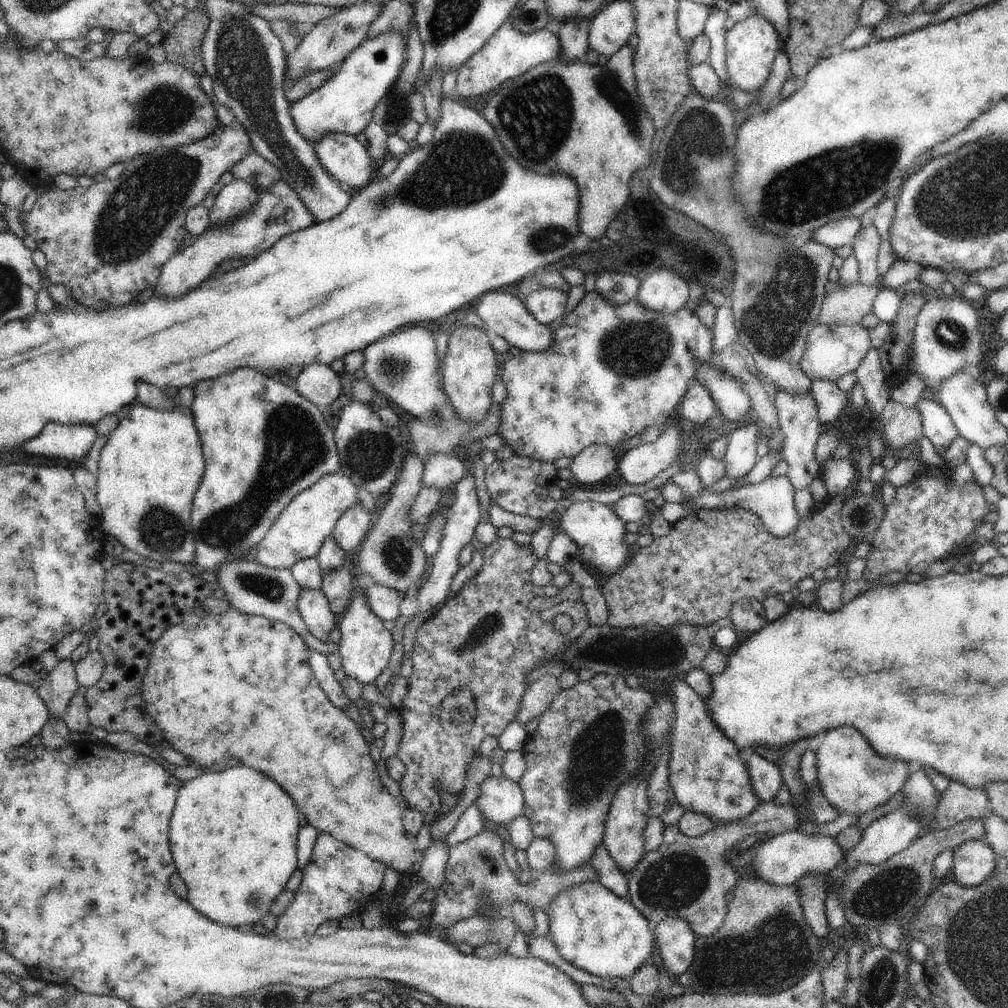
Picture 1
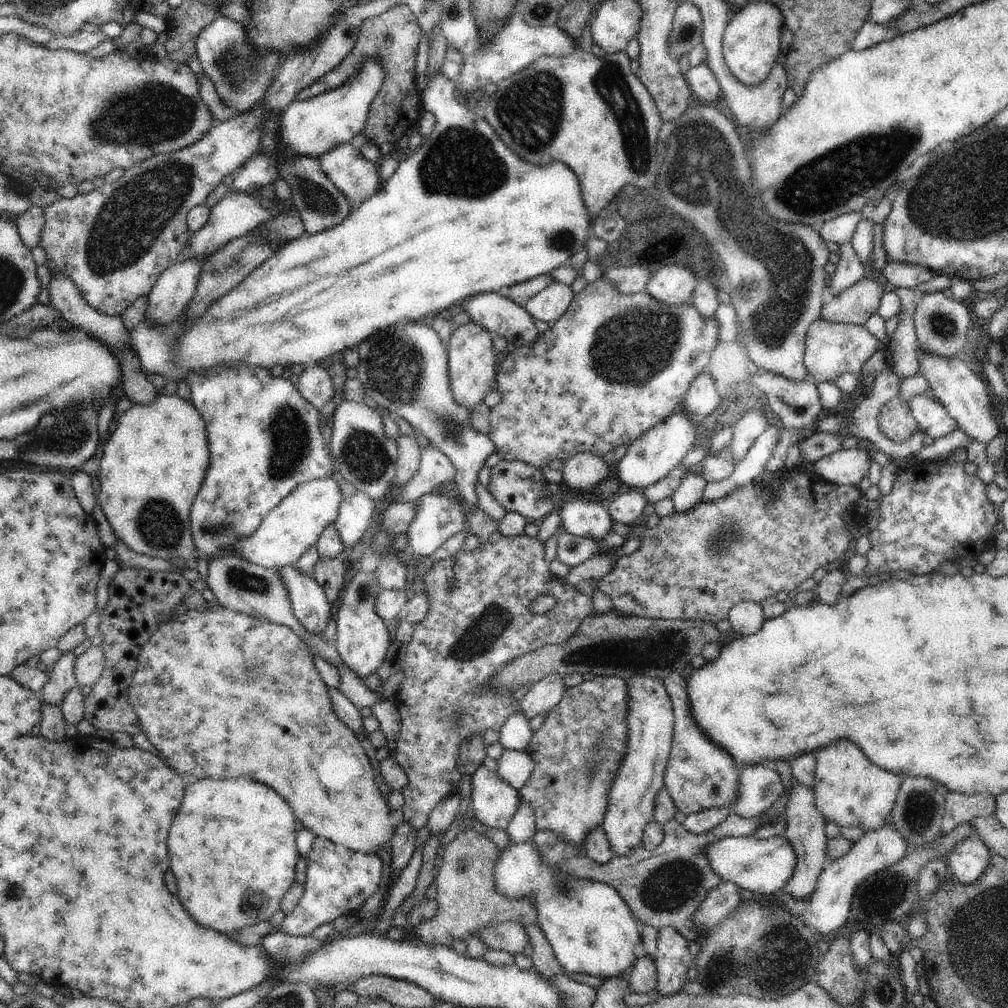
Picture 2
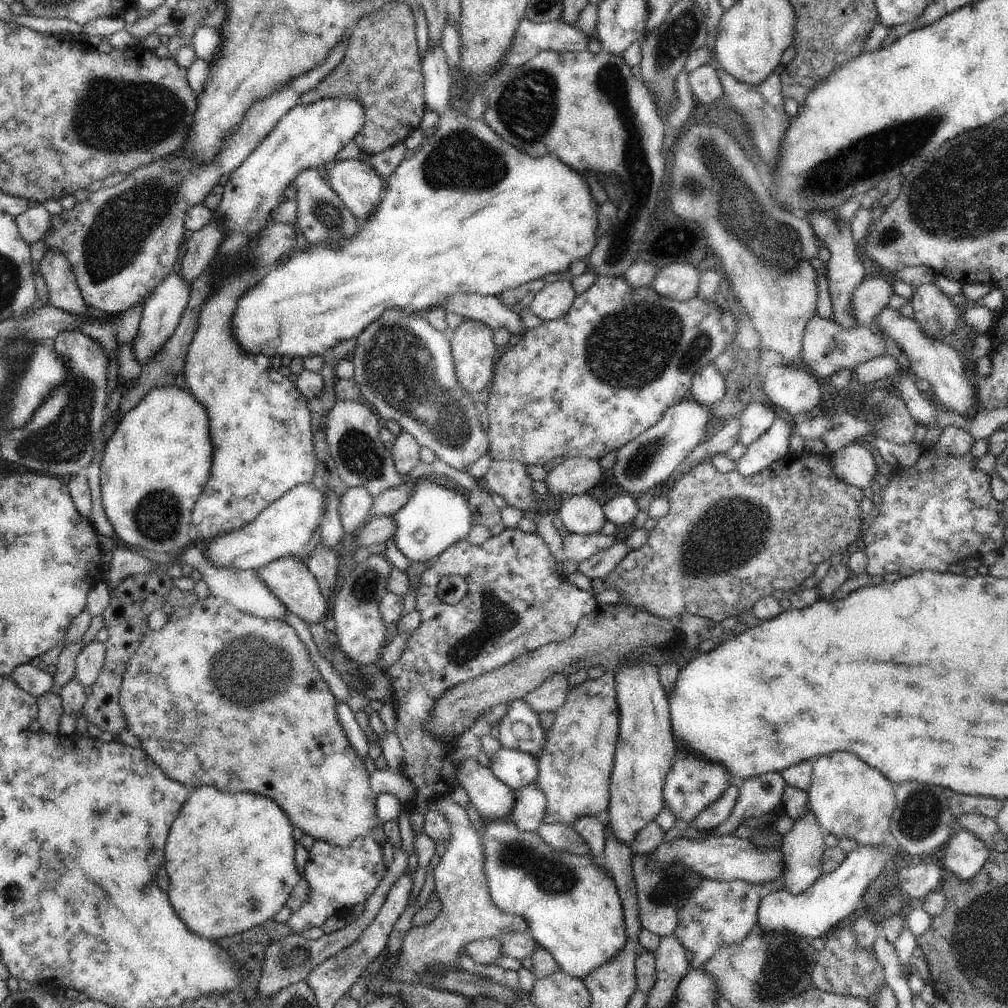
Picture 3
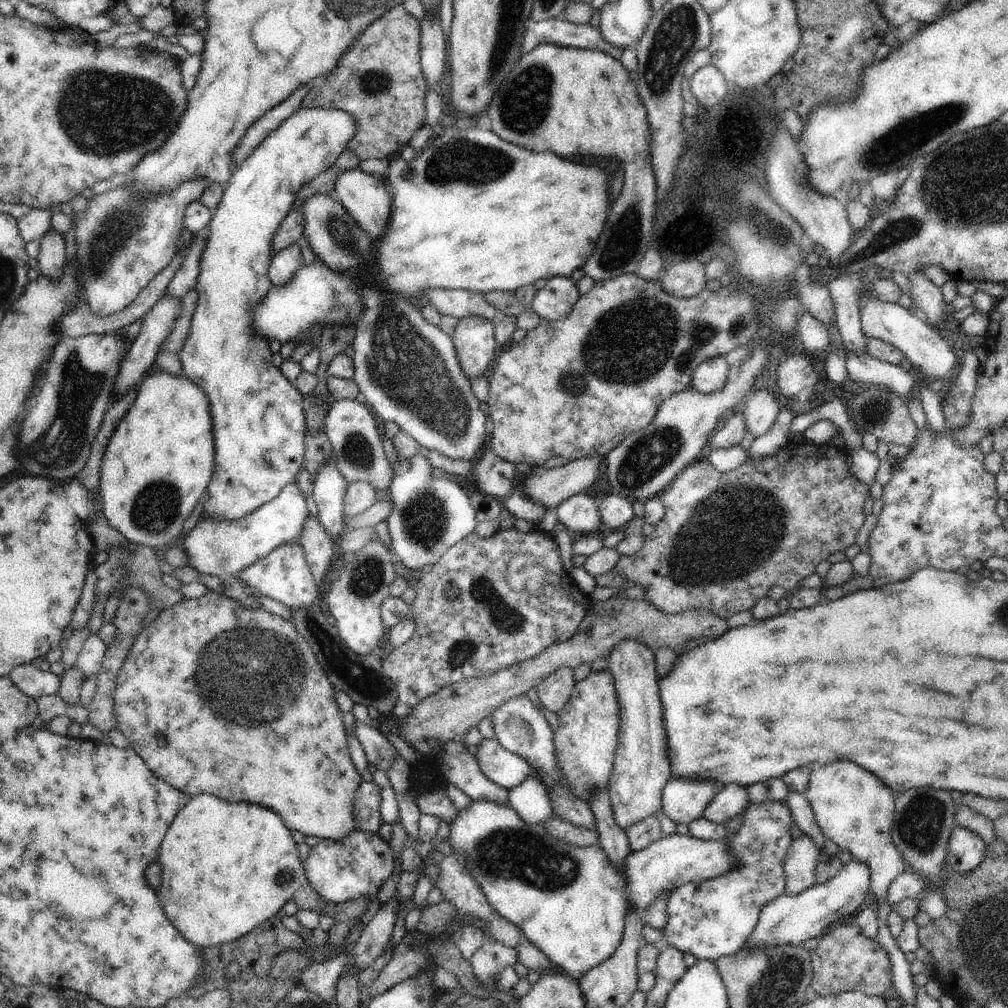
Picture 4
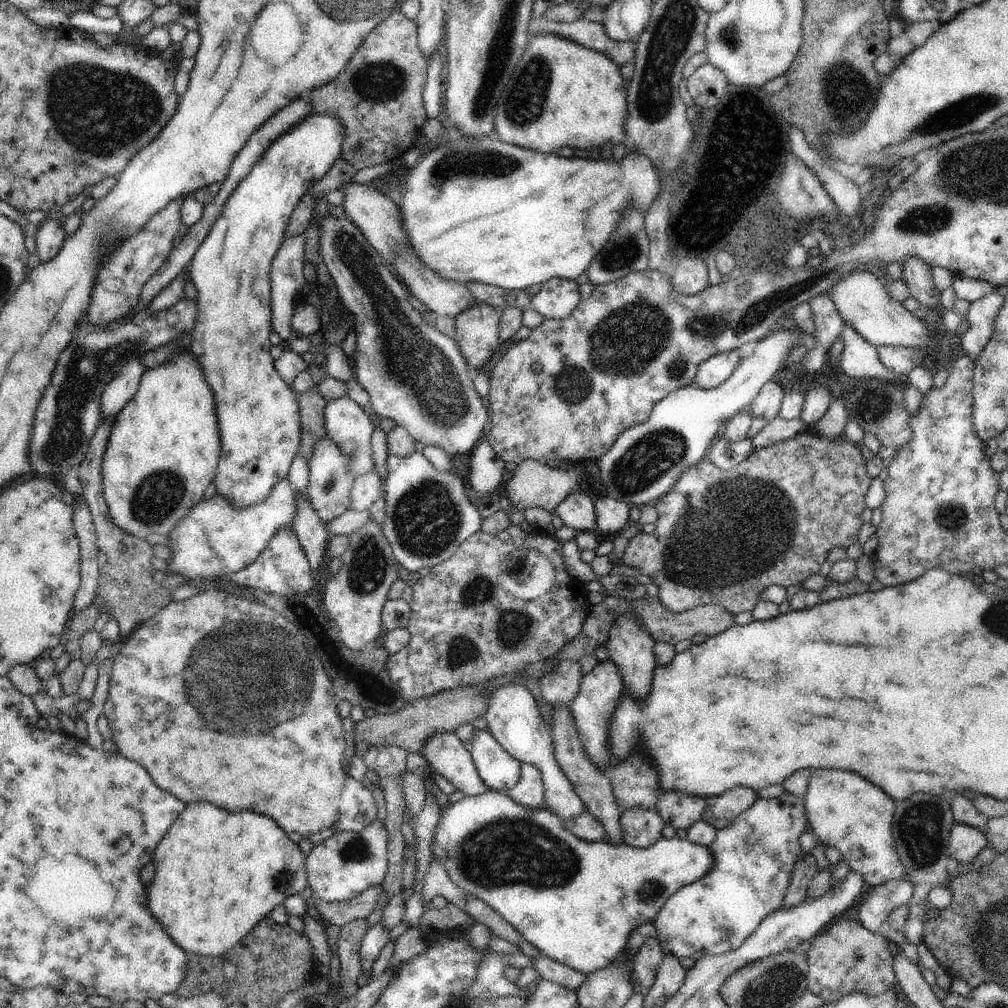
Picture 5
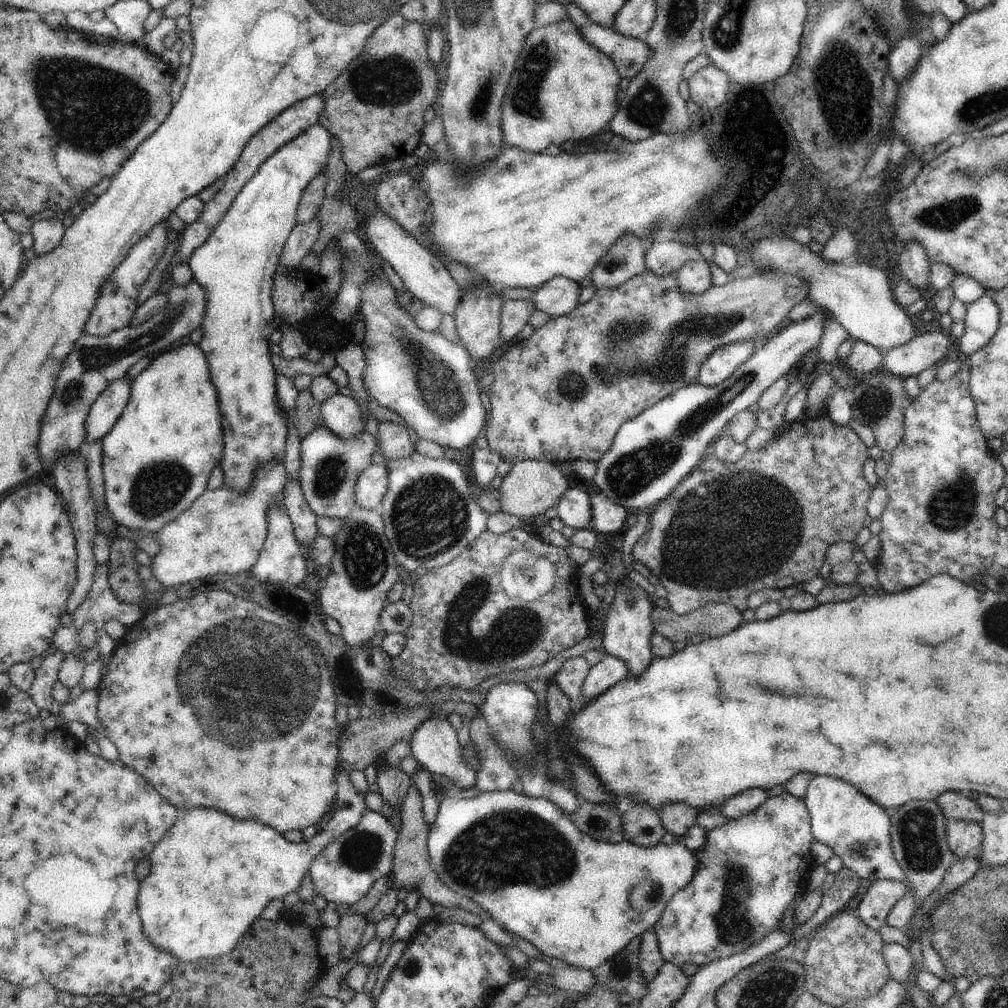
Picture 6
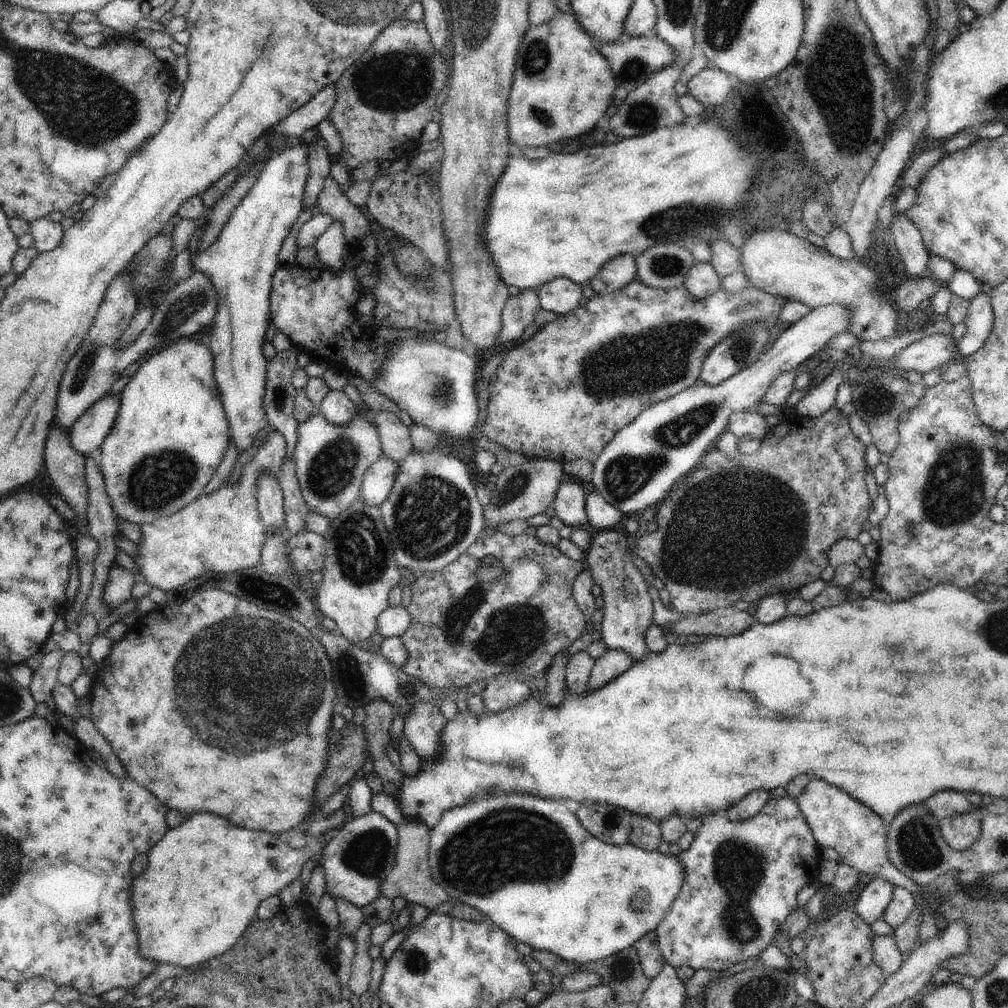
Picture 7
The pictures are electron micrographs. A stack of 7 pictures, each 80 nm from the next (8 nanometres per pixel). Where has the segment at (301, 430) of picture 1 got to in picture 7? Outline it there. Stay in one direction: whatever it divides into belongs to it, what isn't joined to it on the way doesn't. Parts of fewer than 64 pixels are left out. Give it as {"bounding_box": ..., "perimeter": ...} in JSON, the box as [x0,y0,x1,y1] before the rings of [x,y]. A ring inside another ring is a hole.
{"bounding_box":[190,141,310,454],"perimeter":[[[303,141],[298,147],[293,147],[275,157],[270,156],[256,184],[253,184],[242,202],[235,208],[234,214],[221,230],[217,240],[203,253],[191,252],[190,259],[194,270],[209,276],[220,298],[218,312],[214,318],[210,350],[216,360],[216,380],[218,380],[222,398],[224,398],[224,408],[226,408],[231,428],[230,434],[236,442],[239,454],[252,446],[256,436],[262,438],[262,442],[257,444],[260,447],[267,443],[267,436],[274,430],[263,409],[268,364],[268,360],[264,358],[263,344],[266,340],[267,321],[271,318],[268,294],[270,294],[273,274],[280,266],[278,253],[282,242],[288,236],[298,215],[303,211],[306,180],[310,174],[307,156],[307,146],[303,144]]]}

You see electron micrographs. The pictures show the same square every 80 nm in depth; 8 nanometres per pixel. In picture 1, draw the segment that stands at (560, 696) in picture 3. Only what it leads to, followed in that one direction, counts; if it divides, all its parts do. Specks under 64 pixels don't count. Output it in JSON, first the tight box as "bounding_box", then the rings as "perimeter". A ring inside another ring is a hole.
{"bounding_box":[516,674,561,725],"perimeter":[[[546,674],[535,680],[524,691],[516,720],[526,725],[536,716],[543,715],[561,689],[559,678],[555,675]]]}

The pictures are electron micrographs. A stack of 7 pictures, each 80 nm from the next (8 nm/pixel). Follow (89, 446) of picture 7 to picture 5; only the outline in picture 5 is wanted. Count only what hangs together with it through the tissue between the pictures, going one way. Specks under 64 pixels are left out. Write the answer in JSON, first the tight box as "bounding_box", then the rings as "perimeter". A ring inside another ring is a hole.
{"bounding_box":[99,358,148,421],"perimeter":[[[140,358],[128,362],[106,385],[99,406],[102,421],[115,421],[118,413],[134,398],[142,374],[148,369],[140,363]]]}

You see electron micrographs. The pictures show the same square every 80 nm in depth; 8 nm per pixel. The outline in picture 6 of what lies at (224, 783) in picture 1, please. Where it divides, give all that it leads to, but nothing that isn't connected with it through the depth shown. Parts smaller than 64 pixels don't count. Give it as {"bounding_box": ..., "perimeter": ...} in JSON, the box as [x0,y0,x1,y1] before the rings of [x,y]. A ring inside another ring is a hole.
{"bounding_box":[138,768,370,964],"perimeter":[[[342,768],[338,769],[336,813],[325,828],[309,841],[293,843],[270,826],[260,826],[256,822],[236,822],[230,816],[210,808],[190,810],[182,820],[178,820],[172,830],[164,834],[162,842],[152,850],[150,874],[140,882],[138,914],[142,918],[142,928],[150,944],[173,955],[179,964],[200,958],[218,958],[222,954],[228,954],[228,950],[238,944],[238,940],[271,900],[282,900],[288,892],[297,892],[312,861],[333,840],[356,826],[366,811],[370,811],[364,795],[352,786],[350,775]]]}

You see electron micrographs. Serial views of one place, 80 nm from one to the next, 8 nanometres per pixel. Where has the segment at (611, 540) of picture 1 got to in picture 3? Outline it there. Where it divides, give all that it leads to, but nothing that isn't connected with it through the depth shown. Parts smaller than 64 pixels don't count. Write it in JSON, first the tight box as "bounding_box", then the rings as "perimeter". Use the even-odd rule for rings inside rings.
{"bounding_box":[556,493,607,534],"perimeter":[[[589,493],[566,498],[556,514],[563,522],[566,533],[570,534],[600,534],[607,520],[603,513],[603,506]]]}

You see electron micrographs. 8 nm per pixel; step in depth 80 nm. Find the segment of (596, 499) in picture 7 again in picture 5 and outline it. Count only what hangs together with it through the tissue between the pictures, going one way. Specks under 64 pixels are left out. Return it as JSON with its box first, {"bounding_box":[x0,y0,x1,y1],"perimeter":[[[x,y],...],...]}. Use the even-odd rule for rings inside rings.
{"bounding_box":[594,496,631,534],"perimeter":[[[610,496],[600,497],[594,501],[595,527],[604,534],[616,534],[626,528],[630,522],[631,508],[625,503],[614,500]]]}

